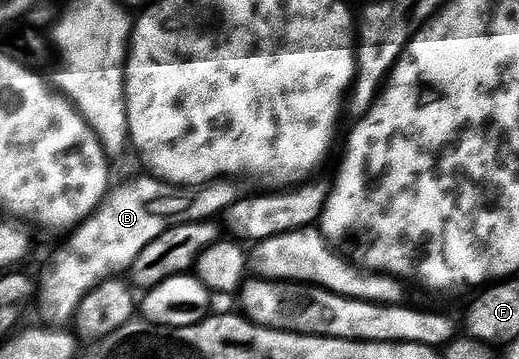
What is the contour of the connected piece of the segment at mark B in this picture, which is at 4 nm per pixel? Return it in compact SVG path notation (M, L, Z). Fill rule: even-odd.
M155 177L148 179L136 179L133 183L124 183L121 187L113 186L104 197L99 210L89 219L84 220L79 227L75 228L67 236L68 239L52 255L52 264L45 269L38 279L38 303L44 310L44 315L48 319L68 319L71 320L80 307L82 300L92 292L100 283L107 283L131 268L132 263L162 233L166 233L170 226L170 221L176 223L203 223L221 216L230 205L238 198L238 191L235 191L233 184L228 181L217 181L209 183L206 187L197 187L191 193L178 193L177 188L171 183L165 183Z

